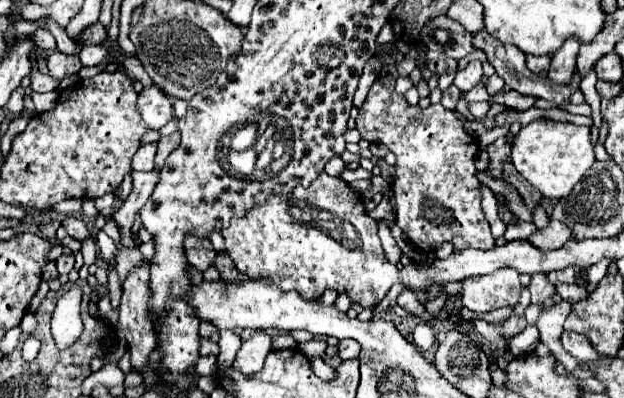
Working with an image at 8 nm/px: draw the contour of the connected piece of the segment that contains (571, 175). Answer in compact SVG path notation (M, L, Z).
M553 120L531 122L523 126L515 136L511 160L517 172L529 184L533 184L545 198L551 200L565 198L595 162L593 146L589 142L589 128L575 126L571 122L553 122Z

